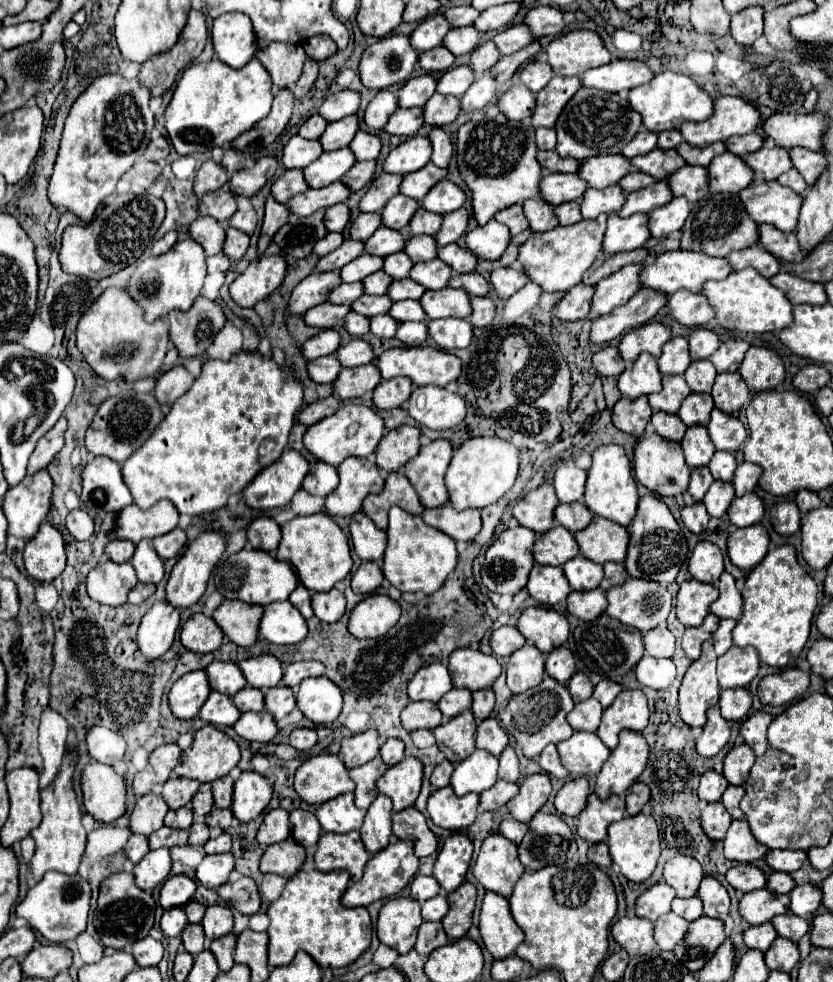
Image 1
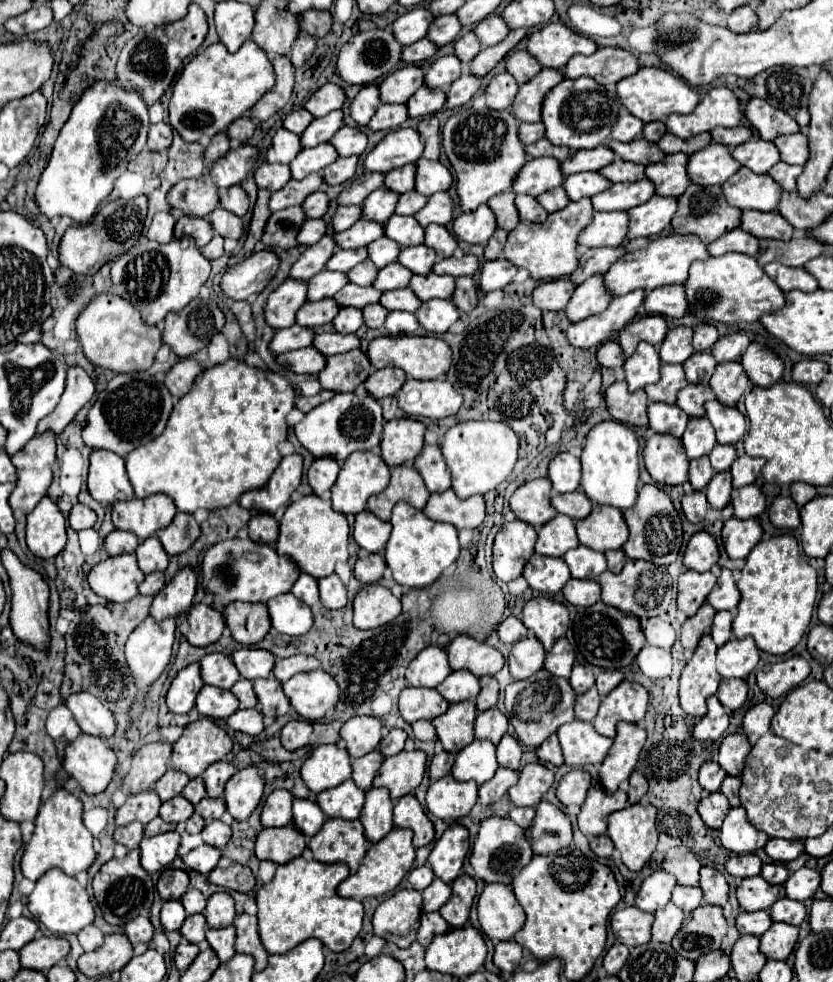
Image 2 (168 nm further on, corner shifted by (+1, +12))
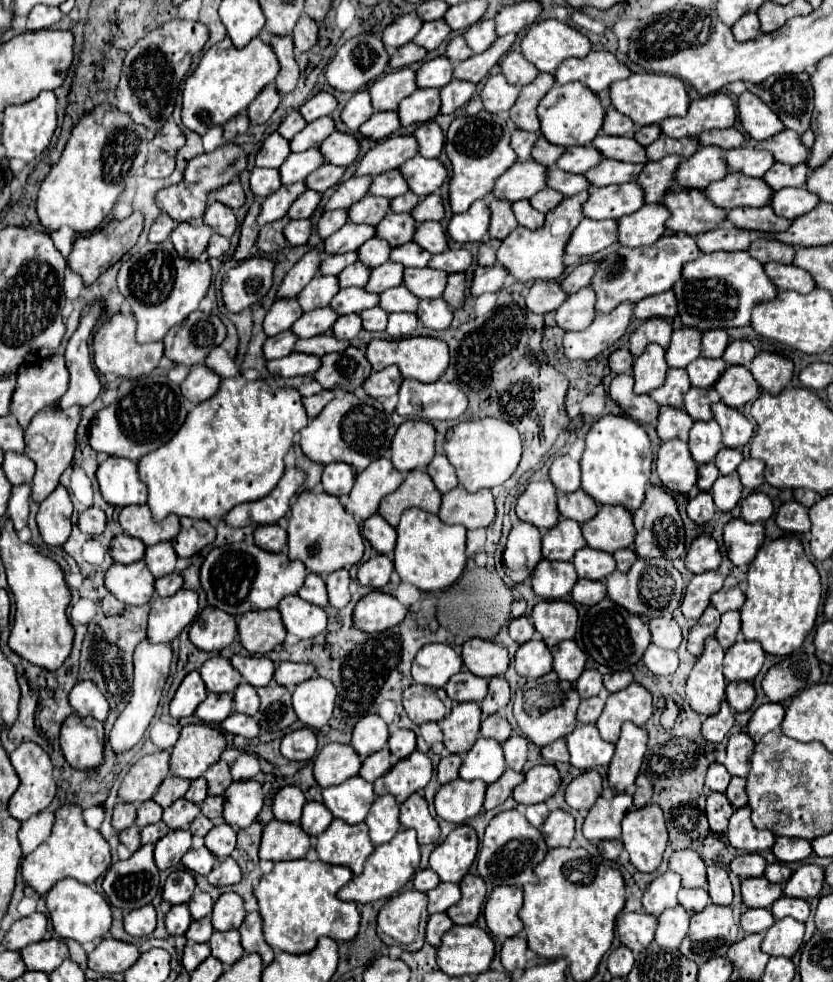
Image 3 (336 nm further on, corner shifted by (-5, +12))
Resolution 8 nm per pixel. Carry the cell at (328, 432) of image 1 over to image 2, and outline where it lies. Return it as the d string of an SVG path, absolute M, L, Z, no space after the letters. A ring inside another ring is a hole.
M346 392L346 394L336 394L332 400L324 402L322 406L316 406L312 412L308 412L302 422L298 422L294 426L296 438L300 440L300 444L310 450L316 458L322 456L330 456L338 462L346 460L352 452L356 450L374 450L380 444L382 438L382 426L384 426L384 418L382 418L382 408L378 404L378 400L374 400L372 396L356 396L354 392Z

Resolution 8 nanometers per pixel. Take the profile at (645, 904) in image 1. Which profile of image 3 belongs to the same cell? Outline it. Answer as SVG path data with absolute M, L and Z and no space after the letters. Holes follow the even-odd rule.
M670 870L664 872L662 876L654 878L648 890L644 892L644 898L642 898L644 910L648 914L660 916L664 910L674 908L678 904L678 898L676 898L678 890L680 890L680 876Z

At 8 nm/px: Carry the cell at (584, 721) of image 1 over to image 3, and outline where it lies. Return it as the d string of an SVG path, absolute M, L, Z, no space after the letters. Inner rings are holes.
M600 698L582 700L580 706L578 706L578 712L576 712L576 718L578 718L580 724L596 724L602 708L604 708L604 702Z

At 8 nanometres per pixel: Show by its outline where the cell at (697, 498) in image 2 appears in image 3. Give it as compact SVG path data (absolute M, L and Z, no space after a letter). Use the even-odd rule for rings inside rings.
M698 492L698 496L690 498L686 510L688 510L688 518L694 520L698 526L702 526L708 520L712 520L712 516L716 512L716 506L714 506L712 496L708 492Z

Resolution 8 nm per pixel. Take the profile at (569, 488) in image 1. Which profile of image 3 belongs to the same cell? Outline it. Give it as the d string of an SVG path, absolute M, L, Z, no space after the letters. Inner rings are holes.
M570 456L554 458L550 466L550 480L560 492L574 492L580 488L580 466Z

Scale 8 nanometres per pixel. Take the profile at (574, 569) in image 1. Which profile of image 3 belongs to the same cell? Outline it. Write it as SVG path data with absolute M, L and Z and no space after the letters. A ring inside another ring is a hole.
M590 546L580 548L574 554L574 566L578 572L578 578L590 578L590 580L604 580L608 574L616 570L616 562L612 554L606 554L602 550L594 550Z

